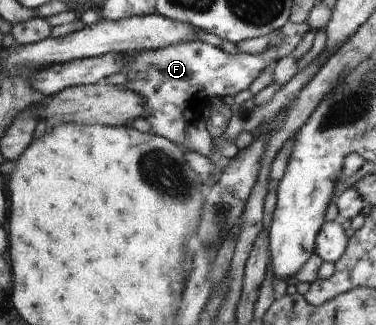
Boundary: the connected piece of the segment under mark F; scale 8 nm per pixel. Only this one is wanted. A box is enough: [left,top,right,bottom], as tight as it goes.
[124,21,312,153]

